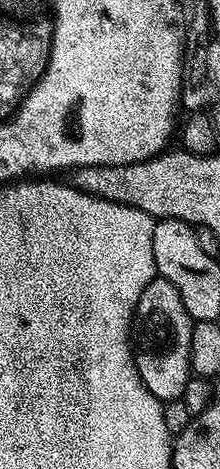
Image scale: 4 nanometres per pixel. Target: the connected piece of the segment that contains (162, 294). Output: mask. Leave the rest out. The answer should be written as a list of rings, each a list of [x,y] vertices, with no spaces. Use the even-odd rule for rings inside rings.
[[[156,275],[155,279],[141,290],[141,298],[135,307],[135,316],[131,320],[131,347],[135,354],[137,374],[141,374],[141,382],[159,400],[182,400],[185,386],[192,378],[191,359],[189,358],[189,342],[193,338],[193,321],[189,310],[181,302],[181,294],[163,276]]]

